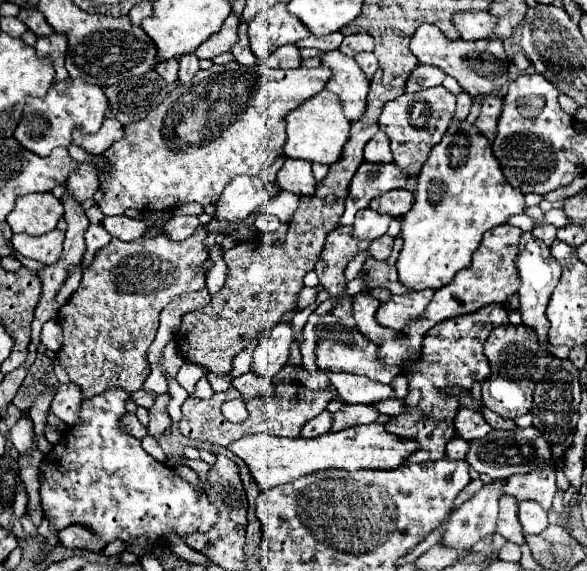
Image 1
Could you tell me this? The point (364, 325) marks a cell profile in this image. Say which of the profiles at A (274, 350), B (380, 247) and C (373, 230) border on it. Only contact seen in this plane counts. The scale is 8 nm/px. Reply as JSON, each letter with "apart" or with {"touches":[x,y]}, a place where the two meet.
{"A":"apart","B":"apart","C":"apart"}

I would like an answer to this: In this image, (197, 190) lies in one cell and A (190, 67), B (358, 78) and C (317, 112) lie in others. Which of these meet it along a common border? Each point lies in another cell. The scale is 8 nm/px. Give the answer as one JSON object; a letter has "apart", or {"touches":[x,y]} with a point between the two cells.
{"A":{"touches":[192,78]},"B":{"touches":[330,74]},"C":{"touches":[298,106]}}

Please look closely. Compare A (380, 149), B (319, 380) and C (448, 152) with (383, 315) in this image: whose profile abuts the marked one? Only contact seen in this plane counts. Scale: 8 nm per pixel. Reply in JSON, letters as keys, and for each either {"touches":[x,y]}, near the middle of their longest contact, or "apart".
{"A":"apart","B":"apart","C":{"touches":[422,289]}}

